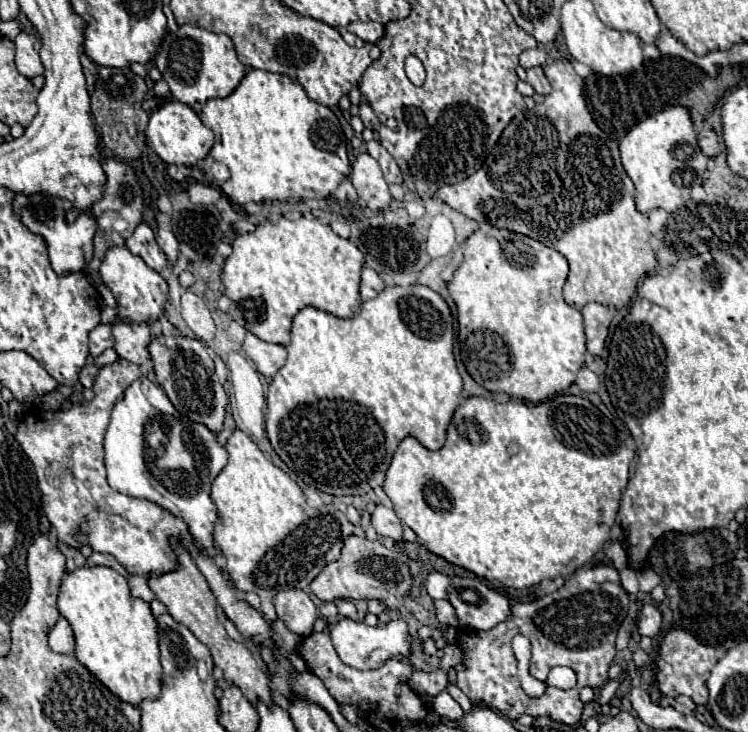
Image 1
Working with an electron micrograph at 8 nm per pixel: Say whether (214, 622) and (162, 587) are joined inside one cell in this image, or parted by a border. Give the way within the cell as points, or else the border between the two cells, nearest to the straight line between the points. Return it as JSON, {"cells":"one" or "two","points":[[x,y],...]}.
{"cells":"one","points":[[207,606]]}

